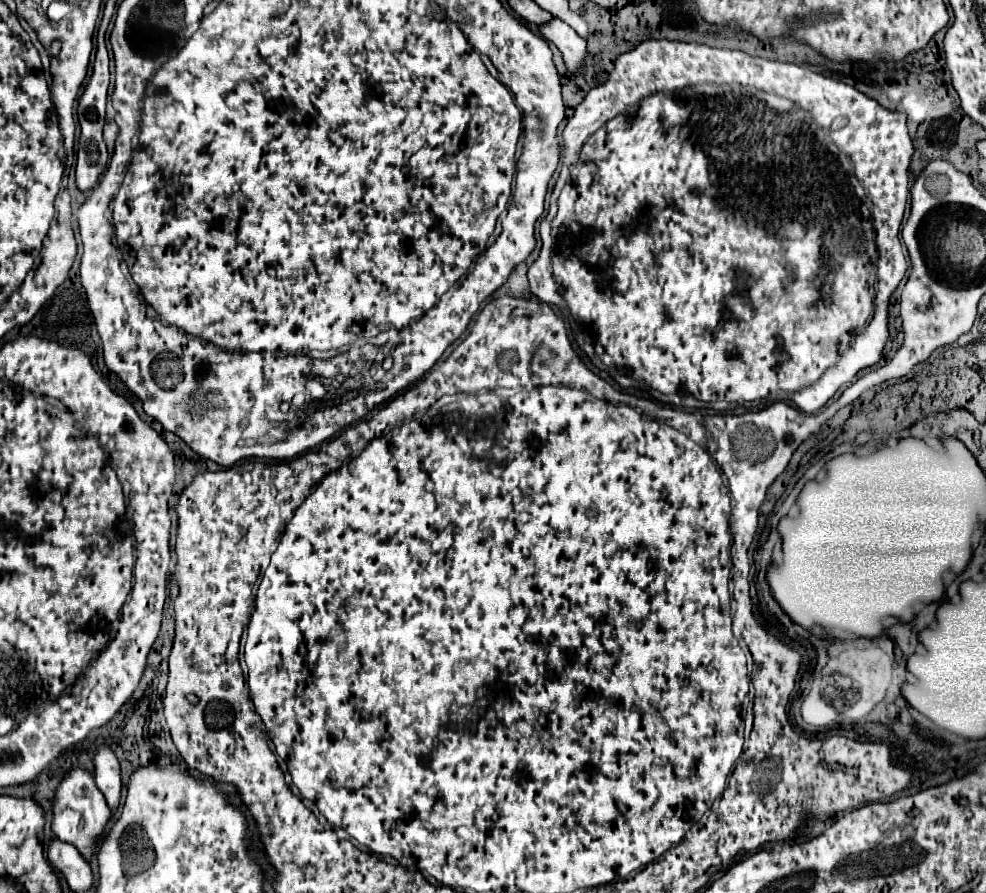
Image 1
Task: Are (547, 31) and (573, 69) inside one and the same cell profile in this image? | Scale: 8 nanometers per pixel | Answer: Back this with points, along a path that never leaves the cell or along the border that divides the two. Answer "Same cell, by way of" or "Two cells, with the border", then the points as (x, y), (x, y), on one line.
Same cell, by way of (568, 53)

